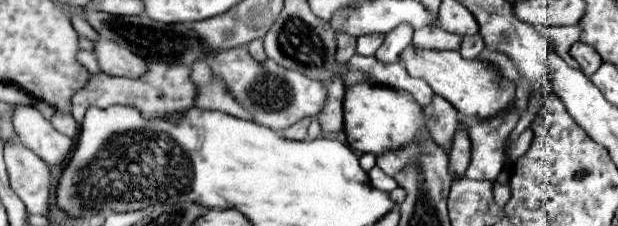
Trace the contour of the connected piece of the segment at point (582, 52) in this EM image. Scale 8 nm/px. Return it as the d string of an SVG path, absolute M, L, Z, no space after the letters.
M580 41L574 43L574 47L570 49L570 55L578 61L578 65L580 65L580 69L586 77L592 77L598 71L600 63L602 63L600 55L596 55L596 51L592 51L592 47L588 47Z

